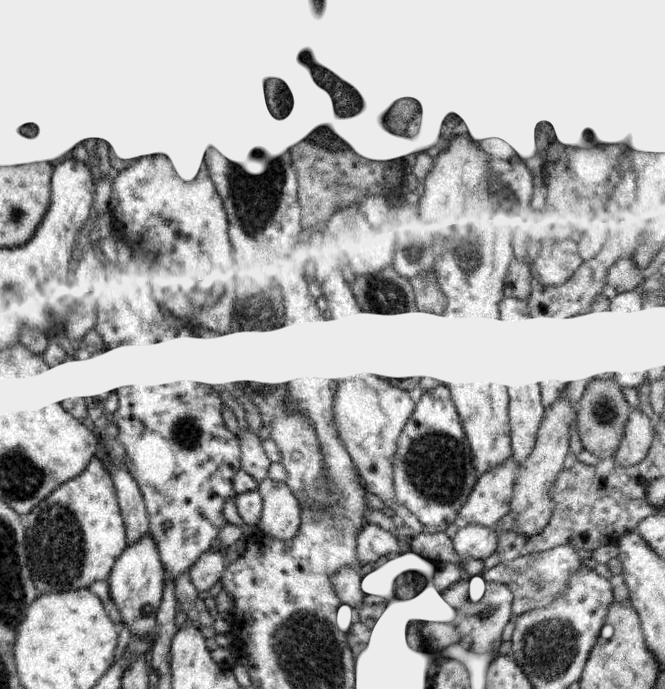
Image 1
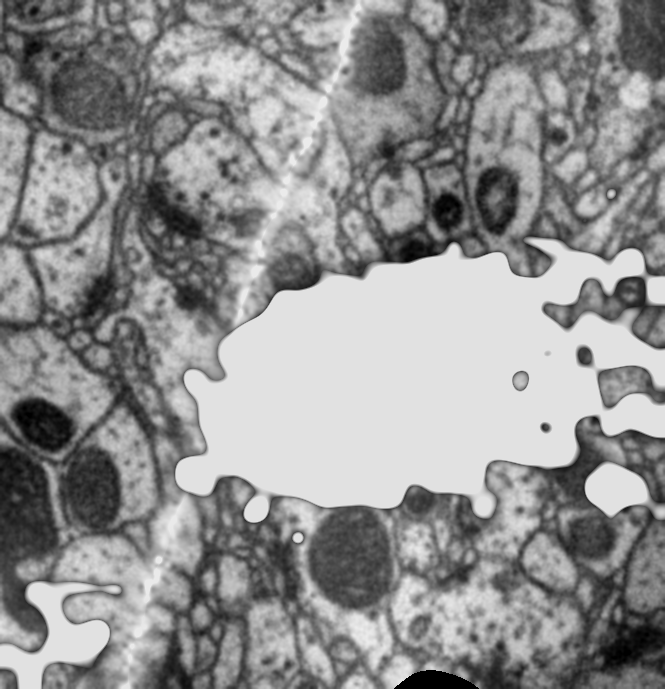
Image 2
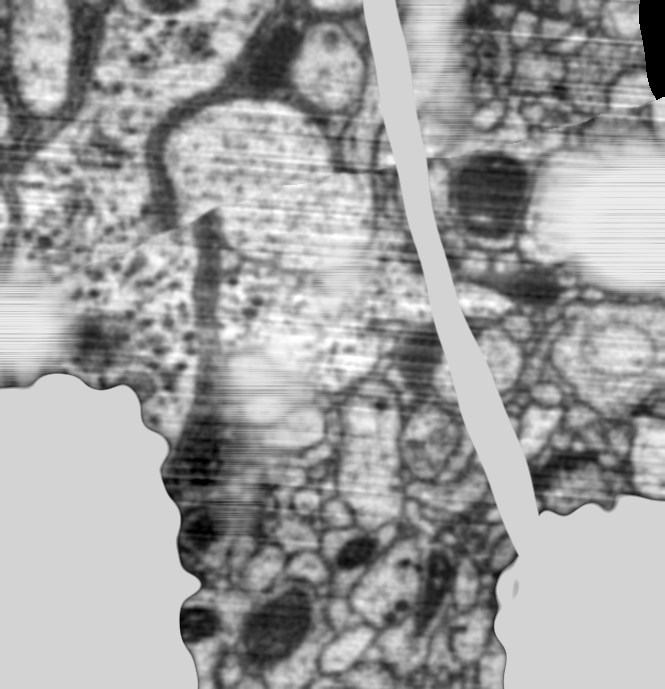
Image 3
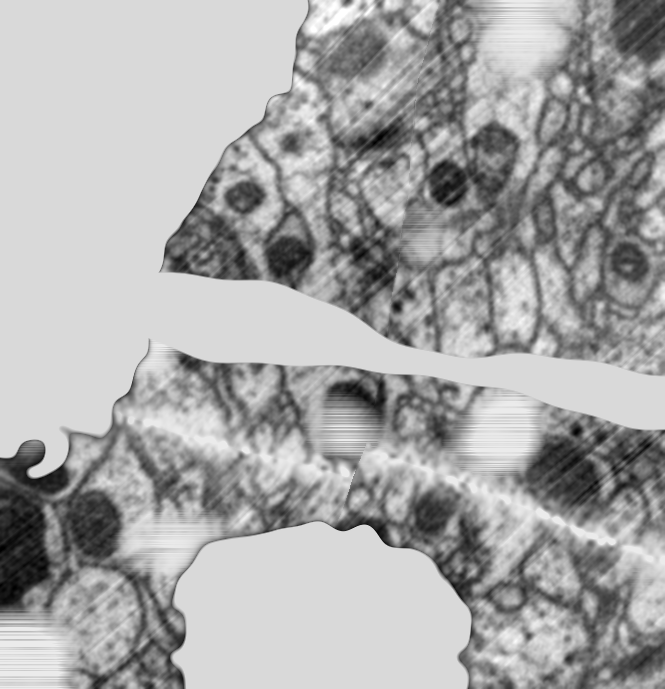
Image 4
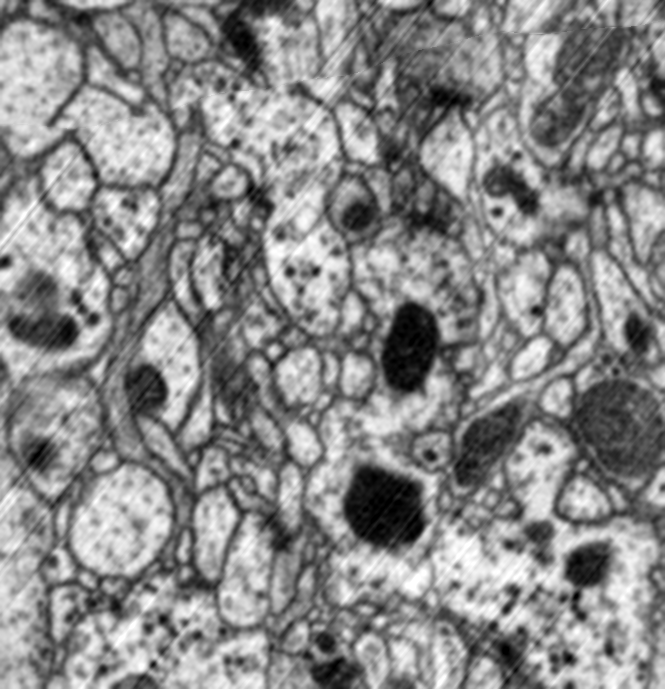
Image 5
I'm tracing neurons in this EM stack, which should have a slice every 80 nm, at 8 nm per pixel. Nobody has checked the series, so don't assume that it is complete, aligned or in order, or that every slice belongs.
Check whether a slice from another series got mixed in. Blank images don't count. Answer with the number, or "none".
3

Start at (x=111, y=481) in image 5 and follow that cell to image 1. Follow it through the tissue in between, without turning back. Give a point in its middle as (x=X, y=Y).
(x=67, y=645)

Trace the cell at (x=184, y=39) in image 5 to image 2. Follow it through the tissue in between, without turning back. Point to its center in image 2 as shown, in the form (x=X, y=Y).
(x=172, y=127)

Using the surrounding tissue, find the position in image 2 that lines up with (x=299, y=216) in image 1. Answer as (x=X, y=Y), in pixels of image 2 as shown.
(x=348, y=164)

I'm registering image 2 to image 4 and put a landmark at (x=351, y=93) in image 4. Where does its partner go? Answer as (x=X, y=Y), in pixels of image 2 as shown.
(x=359, y=98)

